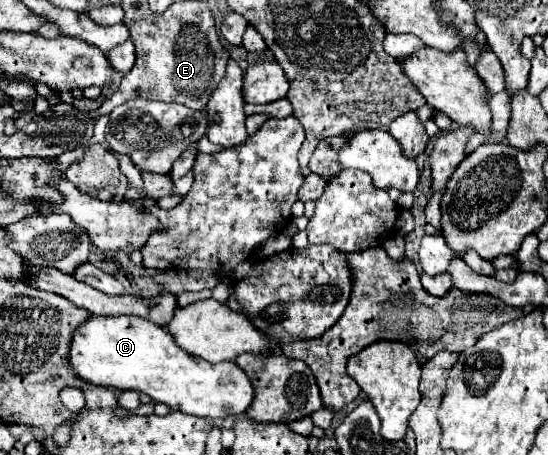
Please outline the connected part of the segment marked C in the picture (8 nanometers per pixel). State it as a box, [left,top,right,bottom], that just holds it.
[69,316,253,420]

